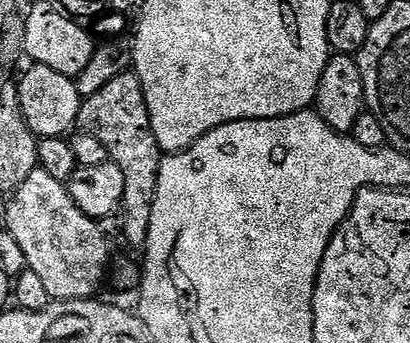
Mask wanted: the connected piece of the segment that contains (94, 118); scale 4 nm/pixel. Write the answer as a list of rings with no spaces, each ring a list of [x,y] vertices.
[[[135,72],[118,75],[111,83],[106,83],[98,95],[83,98],[78,125],[81,130],[106,147],[109,158],[126,175],[126,191],[123,208],[128,209],[128,221],[123,222],[122,237],[136,251],[143,250],[150,235],[150,219],[154,215],[154,195],[158,195],[158,171],[162,154],[158,139],[154,139],[154,127],[150,123],[150,111],[146,107],[144,85]]]

